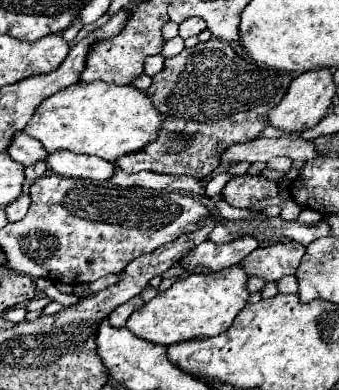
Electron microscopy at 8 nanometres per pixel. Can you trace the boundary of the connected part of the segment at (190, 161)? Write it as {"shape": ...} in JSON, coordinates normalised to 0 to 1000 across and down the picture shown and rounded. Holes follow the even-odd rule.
{"shape":[[[628,95],[611,110],[581,110],[575,121],[540,126],[528,141],[487,151],[487,172],[445,203],[451,213],[434,228],[434,244],[451,259],[451,274],[481,295],[469,346],[422,382],[351,403],[339,423],[369,444],[451,438],[599,459],[652,423],[646,392],[693,367],[752,356],[794,321],[788,290],[835,254],[864,197],[723,156],[670,105]],[[528,341],[569,346],[575,362],[546,392],[499,397],[499,351]]]}

